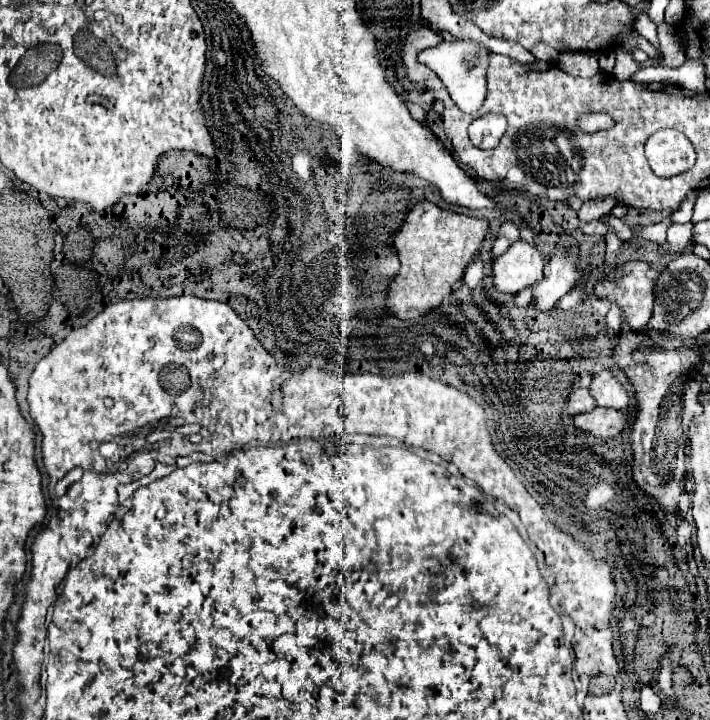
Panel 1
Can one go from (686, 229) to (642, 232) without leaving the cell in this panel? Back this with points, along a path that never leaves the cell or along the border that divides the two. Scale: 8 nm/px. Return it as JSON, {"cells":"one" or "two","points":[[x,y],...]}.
{"cells":"two","points":[[658,245],[662,245],[667,242],[667,229],[671,226],[671,224]]}

